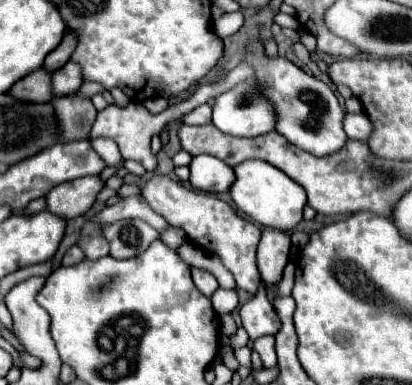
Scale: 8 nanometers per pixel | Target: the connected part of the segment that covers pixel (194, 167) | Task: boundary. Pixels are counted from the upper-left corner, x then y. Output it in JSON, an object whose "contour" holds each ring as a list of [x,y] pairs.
{"contour":[[[197,155],[191,161],[191,185],[207,193],[229,191],[235,181],[235,171],[225,161],[213,155]]]}

